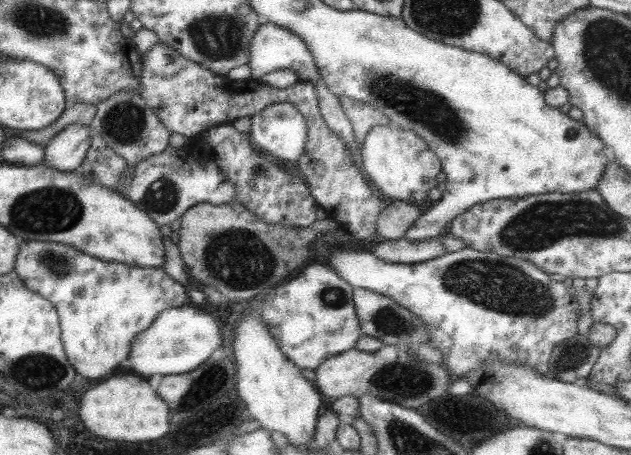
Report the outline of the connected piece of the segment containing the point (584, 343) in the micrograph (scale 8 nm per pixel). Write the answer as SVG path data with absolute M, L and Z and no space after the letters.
M576 334L564 341L561 341L554 347L551 358L549 359L549 372L553 379L574 383L576 379L589 378L593 365L599 358L601 349L592 345L587 334Z

